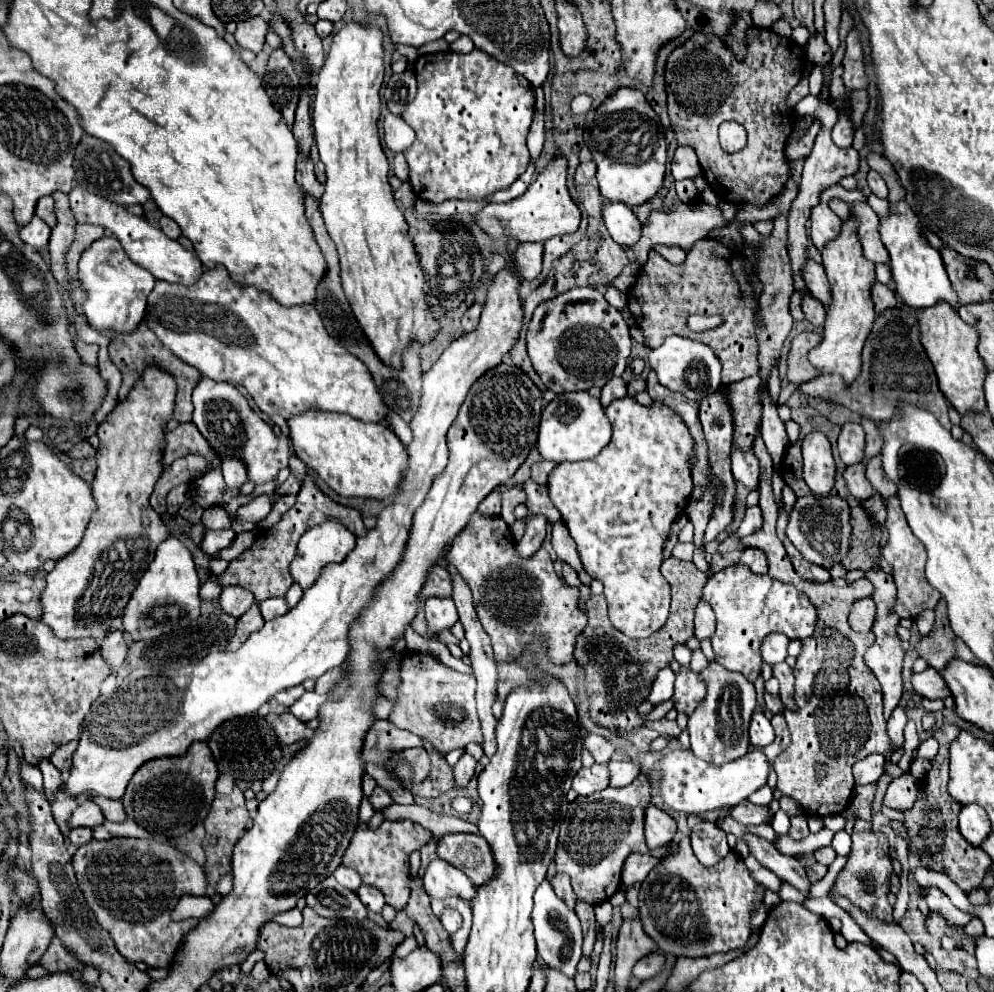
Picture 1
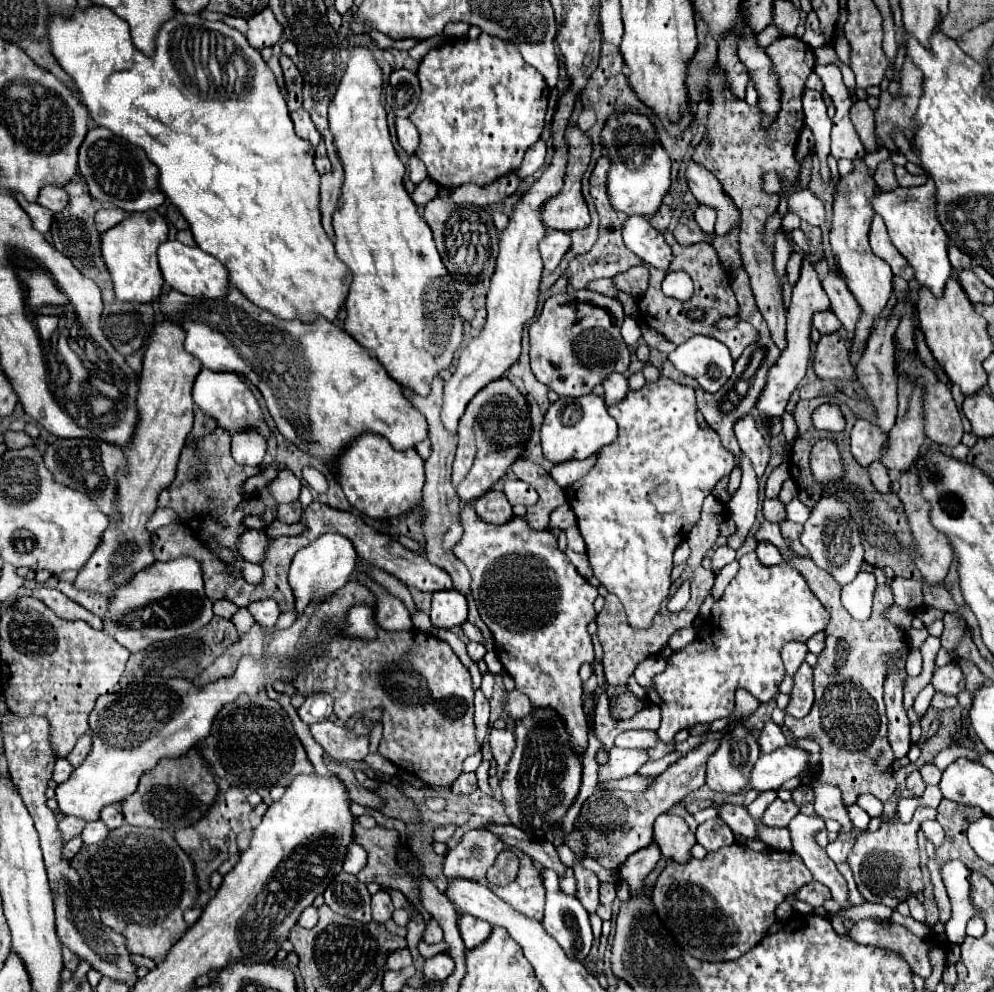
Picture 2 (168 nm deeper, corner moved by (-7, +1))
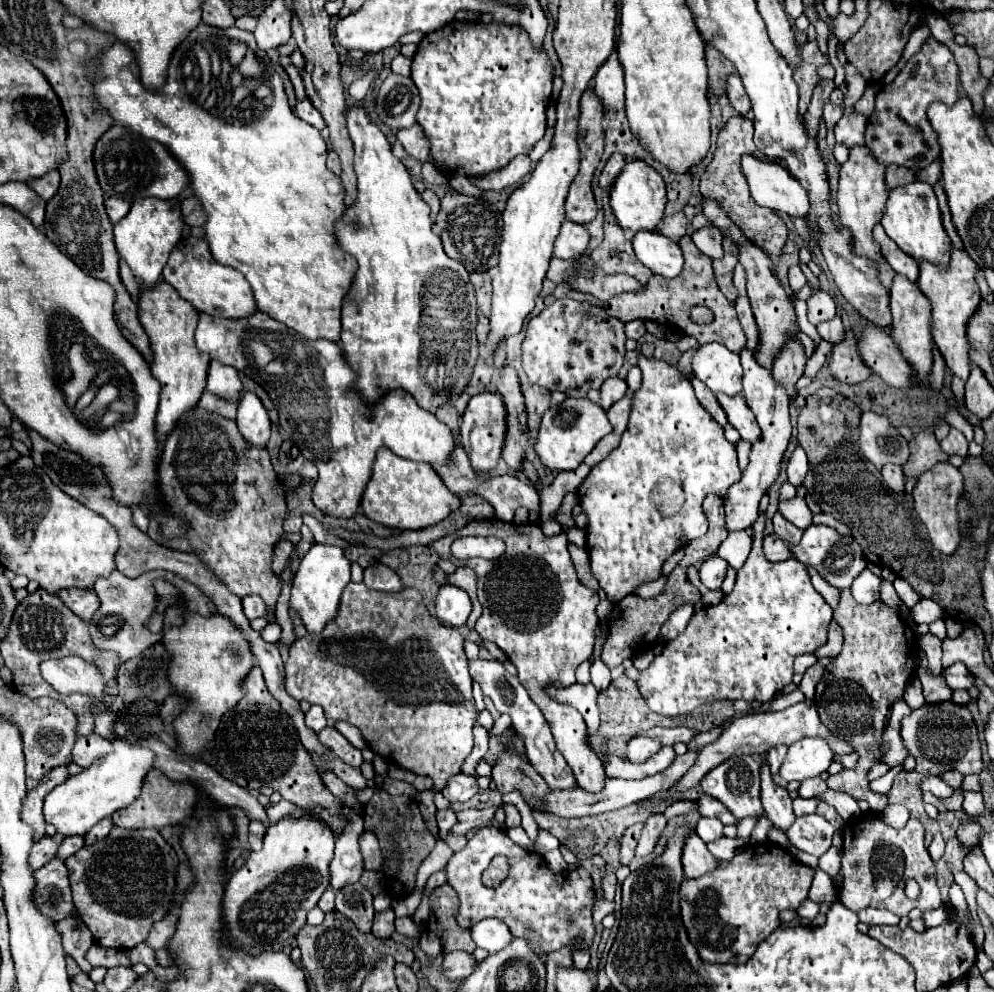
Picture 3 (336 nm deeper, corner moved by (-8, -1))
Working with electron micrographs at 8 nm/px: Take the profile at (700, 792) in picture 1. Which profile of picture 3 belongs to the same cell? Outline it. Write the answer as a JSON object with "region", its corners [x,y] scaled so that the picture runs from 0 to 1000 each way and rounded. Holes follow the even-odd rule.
{"region":[[[809,744],[793,754],[793,760],[785,772],[785,782],[791,788],[809,784],[825,782],[829,776],[833,776],[837,768],[837,756],[833,750],[825,744]]]}

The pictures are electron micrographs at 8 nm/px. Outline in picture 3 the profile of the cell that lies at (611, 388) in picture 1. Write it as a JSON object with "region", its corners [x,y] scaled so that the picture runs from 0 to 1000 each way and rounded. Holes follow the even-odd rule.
{"region":[[[614,381],[614,383],[610,383],[608,387],[606,387],[606,391],[604,391],[604,395],[606,395],[606,403],[604,403],[604,409],[608,411],[608,413],[612,413],[618,405],[622,405],[624,401],[628,401],[630,399],[630,395],[632,395],[632,389],[630,389],[630,385],[626,383],[626,381]]]}

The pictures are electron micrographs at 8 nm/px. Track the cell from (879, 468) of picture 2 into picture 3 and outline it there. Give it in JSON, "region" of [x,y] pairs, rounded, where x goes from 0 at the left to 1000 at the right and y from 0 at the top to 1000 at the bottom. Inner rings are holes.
{"region":[[[893,468],[887,472],[887,482],[893,488],[893,492],[897,496],[907,496],[909,494],[909,478],[907,478],[907,470],[901,468]]]}

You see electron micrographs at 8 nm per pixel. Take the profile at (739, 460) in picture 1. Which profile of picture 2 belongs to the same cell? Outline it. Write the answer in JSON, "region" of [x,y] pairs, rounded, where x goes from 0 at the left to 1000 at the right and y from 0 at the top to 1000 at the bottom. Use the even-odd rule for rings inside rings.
{"region":[[[752,417],[739,425],[739,438],[741,438],[745,454],[756,462],[762,482],[766,482],[774,466],[774,446],[768,433],[762,431],[758,417]]]}

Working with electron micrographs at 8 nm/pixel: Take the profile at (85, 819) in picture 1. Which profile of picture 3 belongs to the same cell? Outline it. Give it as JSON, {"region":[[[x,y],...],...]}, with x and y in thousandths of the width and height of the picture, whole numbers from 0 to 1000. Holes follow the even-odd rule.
{"region":[[[56,839],[54,843],[44,843],[42,847],[38,847],[34,853],[32,853],[32,861],[30,861],[30,871],[34,875],[40,875],[44,873],[46,869],[50,869],[52,865],[56,865],[56,859],[60,855],[60,851],[64,849],[64,843],[60,839]]]}

